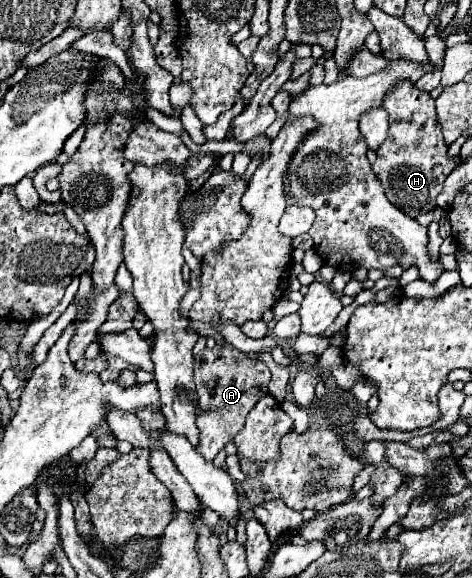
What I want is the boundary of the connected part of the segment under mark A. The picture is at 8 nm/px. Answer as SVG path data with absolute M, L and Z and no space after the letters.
M215 346L213 350L205 348L195 356L195 392L197 402L205 410L205 416L197 418L199 428L199 444L197 452L211 462L227 442L231 442L237 432L245 426L245 416L257 404L261 396L265 396L267 386L271 382L271 372L265 362L255 360L243 352L237 352L233 346Z

